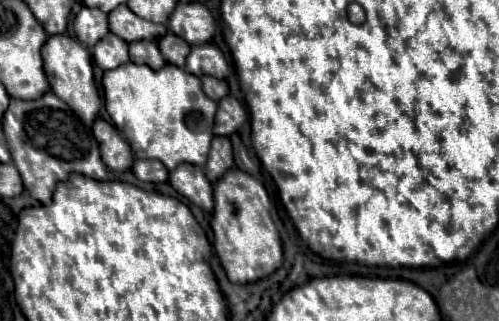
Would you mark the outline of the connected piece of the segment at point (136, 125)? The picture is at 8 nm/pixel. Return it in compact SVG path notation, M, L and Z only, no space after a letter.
M130 61L130 63L124 63L124 67L104 71L102 89L104 89L104 103L110 119L114 127L120 131L120 135L124 135L124 139L130 143L136 157L158 159L170 171L176 169L176 165L180 163L194 163L200 167L206 163L206 155L214 135L212 125L214 125L214 115L218 105L216 101L208 99L208 95L204 95L198 75L186 73L184 69L170 63L158 71L152 71L152 67L148 65L138 65Z

